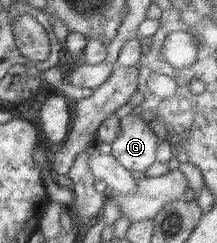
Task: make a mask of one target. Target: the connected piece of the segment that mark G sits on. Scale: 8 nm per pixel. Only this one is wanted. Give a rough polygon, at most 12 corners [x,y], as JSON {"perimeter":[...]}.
{"perimeter":[[138,114],[119,118],[110,154],[126,170],[156,162],[157,142]]}

